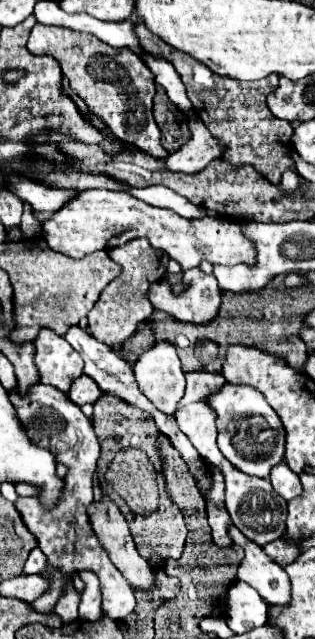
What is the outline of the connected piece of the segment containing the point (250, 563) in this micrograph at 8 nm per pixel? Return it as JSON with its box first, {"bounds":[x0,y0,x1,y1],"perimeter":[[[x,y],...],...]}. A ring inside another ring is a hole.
{"bounds":[228,527,290,603],"perimeter":[[[230,527],[228,533],[232,535],[232,541],[246,551],[246,557],[238,567],[238,579],[256,587],[268,603],[288,603],[290,581],[286,571],[274,559],[270,559],[264,549],[256,547],[256,543],[248,543],[248,539],[244,539],[236,527]]]}

